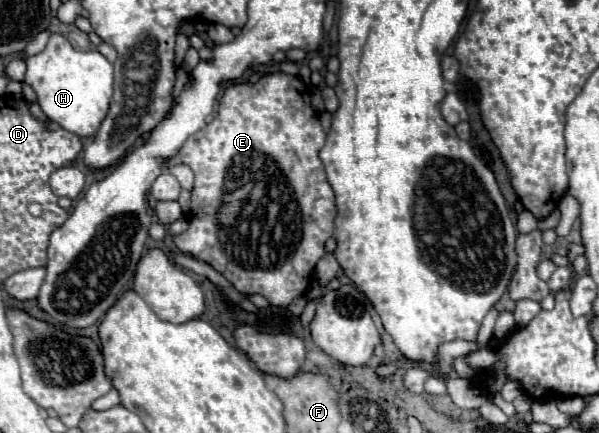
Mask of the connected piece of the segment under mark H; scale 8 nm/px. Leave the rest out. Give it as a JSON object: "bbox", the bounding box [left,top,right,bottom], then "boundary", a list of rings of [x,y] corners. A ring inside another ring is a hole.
{"bbox":[23,34,113,138],"boundary":[[[51,34],[45,50],[27,58],[23,82],[35,90],[37,102],[49,120],[81,138],[87,138],[97,132],[109,112],[113,96],[113,66],[97,50],[75,50],[67,38],[61,34]]]}

